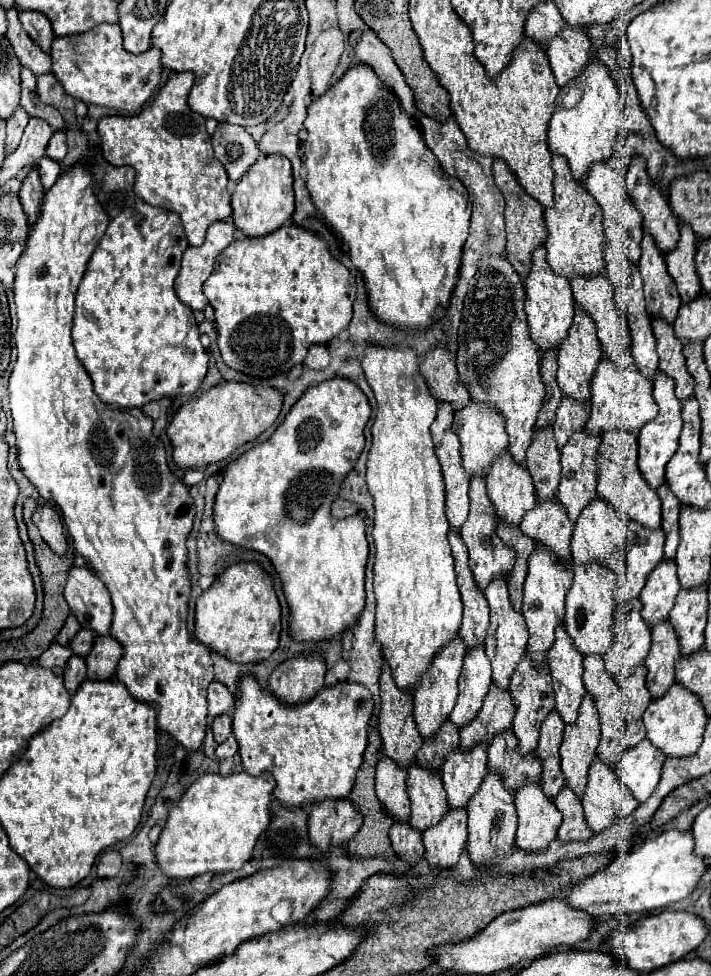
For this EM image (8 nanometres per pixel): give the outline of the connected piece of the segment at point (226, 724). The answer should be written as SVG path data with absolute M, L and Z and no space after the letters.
M223 713L223 715L217 715L215 719L213 719L213 735L215 735L215 741L217 743L221 743L221 741L225 741L229 735L231 735L231 717L227 715L227 713Z

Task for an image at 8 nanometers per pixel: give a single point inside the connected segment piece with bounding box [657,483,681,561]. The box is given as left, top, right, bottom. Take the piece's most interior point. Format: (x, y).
(671, 506)

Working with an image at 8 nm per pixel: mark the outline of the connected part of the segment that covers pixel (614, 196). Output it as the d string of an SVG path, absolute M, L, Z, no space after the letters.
M612 156L601 165L593 165L585 183L585 189L595 197L595 201L603 209L603 229L611 245L617 245L621 253L633 263L639 263L641 257L641 239L643 239L643 229L639 225L639 213L635 213L635 205L631 205L631 197L627 197L627 183L625 183L625 173L623 169L623 158Z

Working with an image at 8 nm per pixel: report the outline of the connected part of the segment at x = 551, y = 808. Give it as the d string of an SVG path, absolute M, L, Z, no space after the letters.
M539 783L527 785L515 793L515 809L519 817L515 847L529 853L545 851L557 837L557 829L561 825L561 817L553 801L547 801L543 797Z

